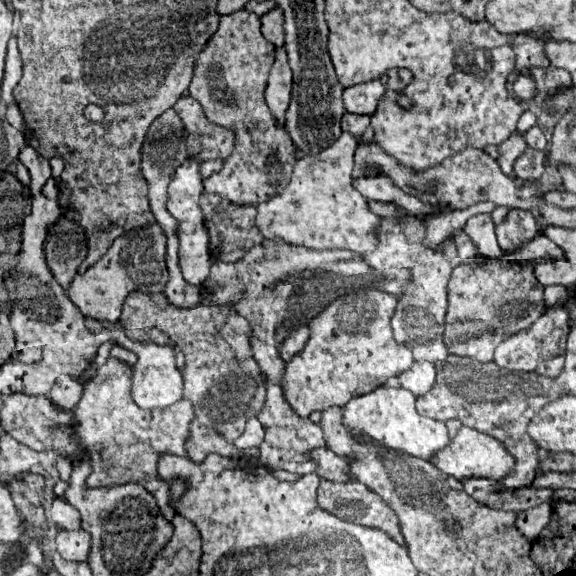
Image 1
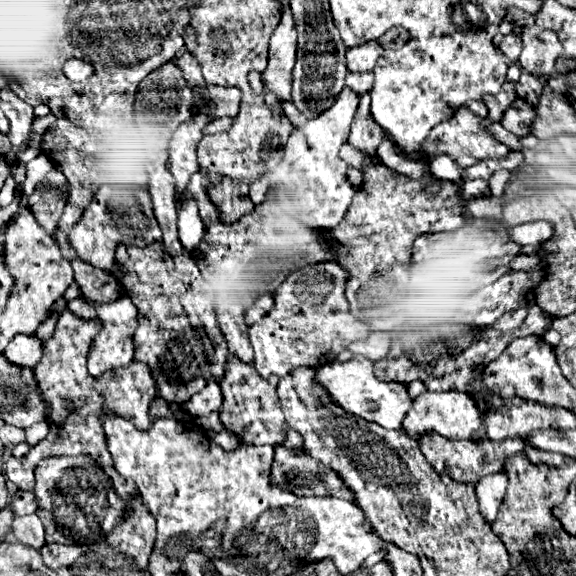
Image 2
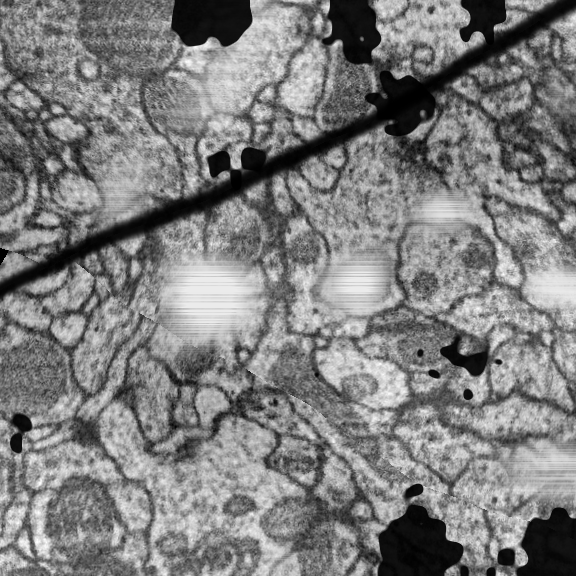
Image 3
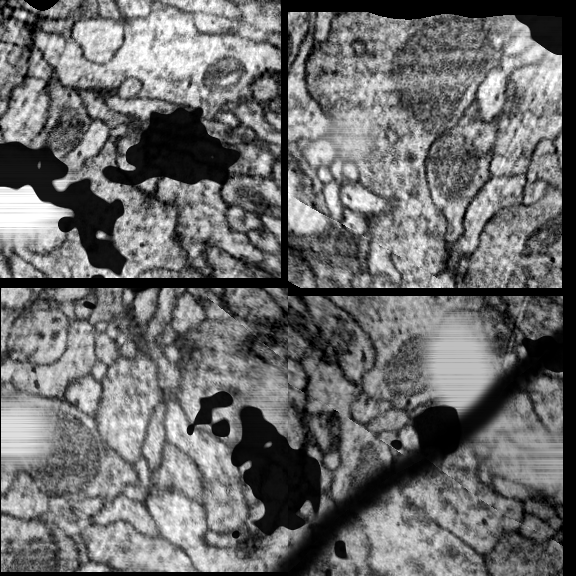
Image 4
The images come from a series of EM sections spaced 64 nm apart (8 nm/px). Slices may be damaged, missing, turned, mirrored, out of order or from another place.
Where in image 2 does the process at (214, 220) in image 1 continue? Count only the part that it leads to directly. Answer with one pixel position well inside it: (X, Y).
(233, 200)

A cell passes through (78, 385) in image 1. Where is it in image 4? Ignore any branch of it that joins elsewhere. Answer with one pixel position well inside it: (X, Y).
(86, 394)

